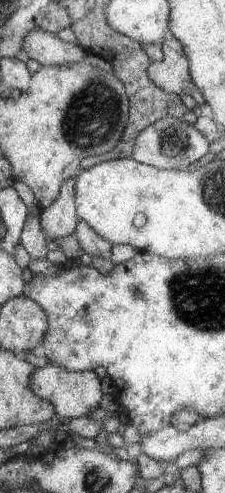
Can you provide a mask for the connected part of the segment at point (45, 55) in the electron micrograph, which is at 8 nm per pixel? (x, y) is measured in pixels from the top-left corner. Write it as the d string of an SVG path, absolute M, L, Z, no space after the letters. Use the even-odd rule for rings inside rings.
M30 31L23 40L22 50L39 65L72 64L86 58L78 43L65 42L51 32Z

